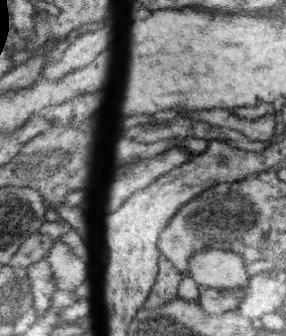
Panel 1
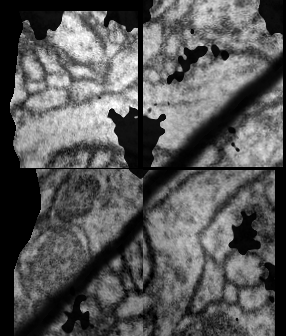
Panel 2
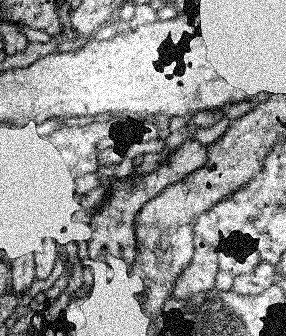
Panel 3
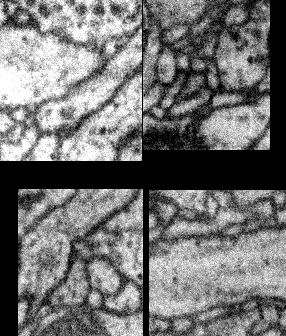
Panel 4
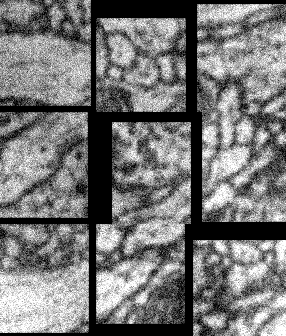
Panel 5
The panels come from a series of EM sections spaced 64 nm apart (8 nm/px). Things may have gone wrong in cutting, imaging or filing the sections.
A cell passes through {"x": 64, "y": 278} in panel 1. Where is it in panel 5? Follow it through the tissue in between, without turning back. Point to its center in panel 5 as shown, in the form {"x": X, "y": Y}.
{"x": 245, "y": 131}

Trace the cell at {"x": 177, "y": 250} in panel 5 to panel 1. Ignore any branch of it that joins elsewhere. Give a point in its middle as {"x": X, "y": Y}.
{"x": 165, "y": 291}

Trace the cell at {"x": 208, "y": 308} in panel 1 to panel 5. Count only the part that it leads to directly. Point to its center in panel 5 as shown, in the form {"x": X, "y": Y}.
{"x": 146, "y": 73}

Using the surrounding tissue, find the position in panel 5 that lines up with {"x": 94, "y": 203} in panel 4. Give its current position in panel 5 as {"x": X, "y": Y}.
{"x": 16, "y": 174}

